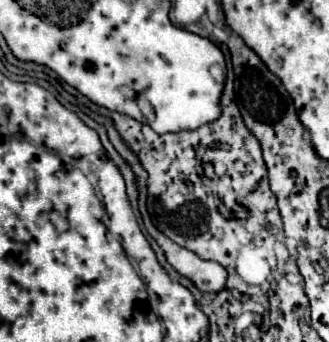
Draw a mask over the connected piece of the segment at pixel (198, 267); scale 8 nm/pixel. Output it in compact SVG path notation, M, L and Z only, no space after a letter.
M150 218L144 220L150 236L162 246L168 262L172 264L174 270L178 270L182 276L186 276L188 280L194 282L194 286L200 292L220 292L226 284L226 276L228 272L218 264L218 262L210 262L210 260L202 260L200 256L196 256L194 252L178 246L176 242L168 240L152 222Z

